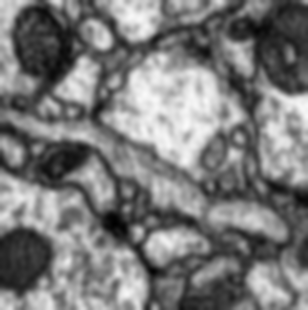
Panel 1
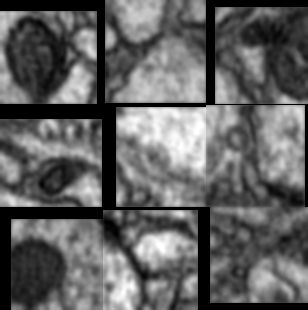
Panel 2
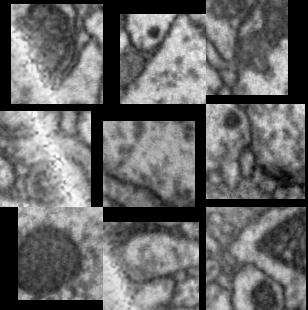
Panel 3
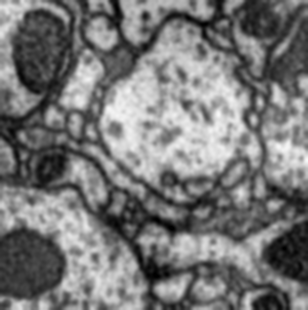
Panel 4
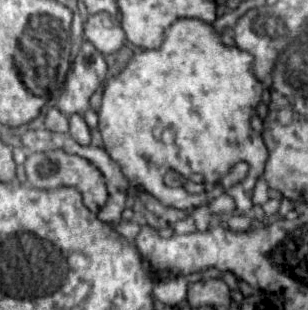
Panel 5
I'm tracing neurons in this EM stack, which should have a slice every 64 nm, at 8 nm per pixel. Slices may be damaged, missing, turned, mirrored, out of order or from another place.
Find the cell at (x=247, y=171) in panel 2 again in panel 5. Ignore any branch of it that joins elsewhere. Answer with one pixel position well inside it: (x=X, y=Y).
(x=261, y=194)

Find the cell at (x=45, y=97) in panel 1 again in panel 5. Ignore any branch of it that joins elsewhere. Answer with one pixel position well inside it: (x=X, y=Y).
(x=55, y=121)

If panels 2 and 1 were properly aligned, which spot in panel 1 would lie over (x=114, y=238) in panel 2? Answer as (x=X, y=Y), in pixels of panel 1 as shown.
(x=122, y=235)

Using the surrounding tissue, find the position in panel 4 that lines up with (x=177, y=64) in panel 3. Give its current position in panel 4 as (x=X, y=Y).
(x=166, y=60)

